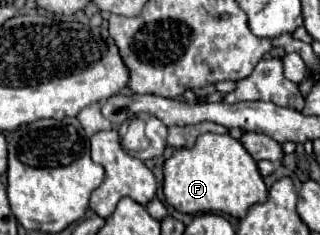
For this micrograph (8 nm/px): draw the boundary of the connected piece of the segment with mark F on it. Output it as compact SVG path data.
M203 134L193 148L175 150L163 164L163 192L167 204L183 214L223 212L243 218L247 208L267 200L267 188L251 154L229 134Z

